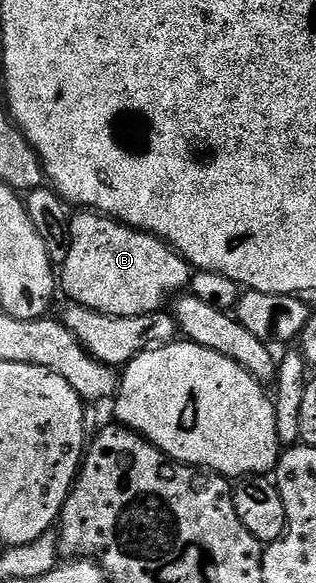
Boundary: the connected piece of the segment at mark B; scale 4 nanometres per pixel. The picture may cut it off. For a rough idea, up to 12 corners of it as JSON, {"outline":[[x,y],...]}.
{"outline":[[88,209],[69,221],[59,287],[104,315],[162,310],[189,262]]}

